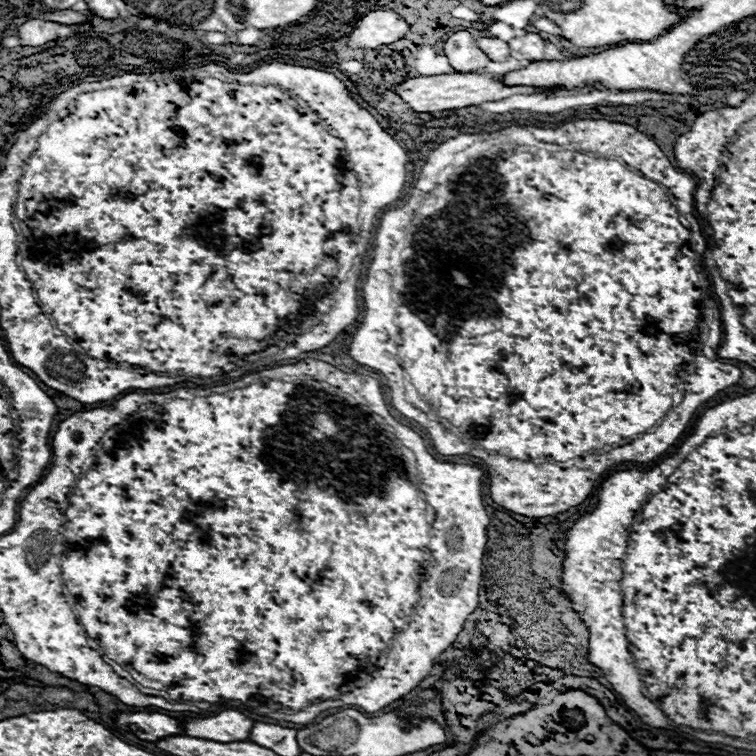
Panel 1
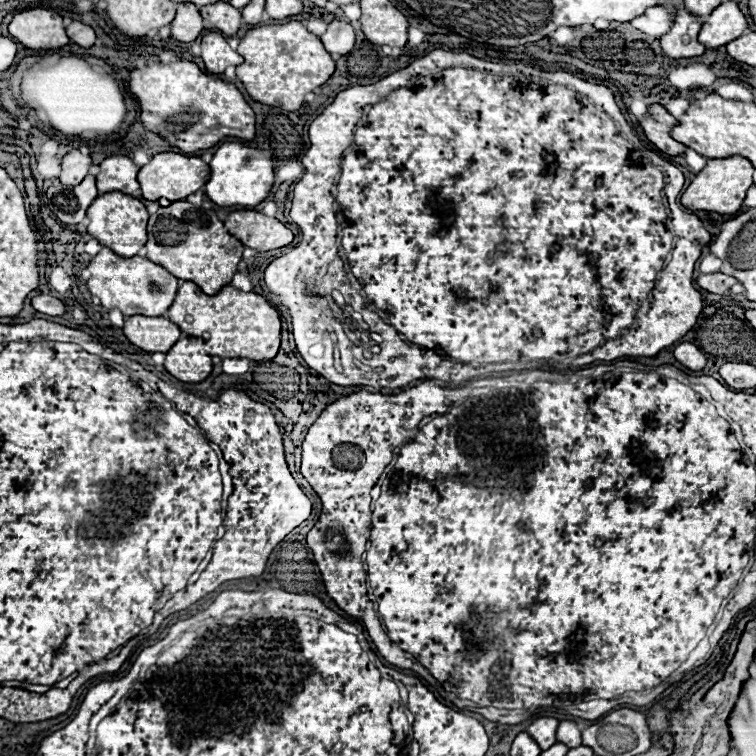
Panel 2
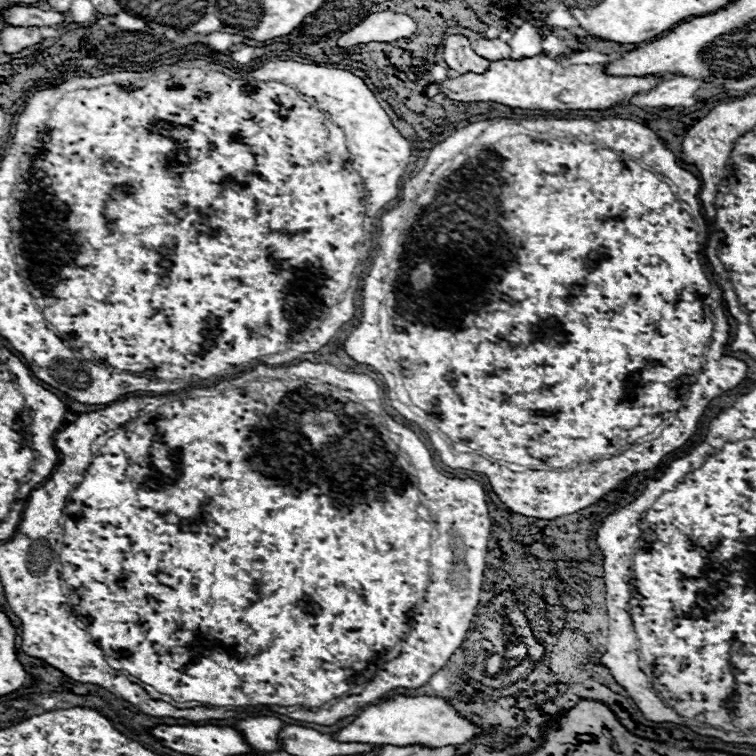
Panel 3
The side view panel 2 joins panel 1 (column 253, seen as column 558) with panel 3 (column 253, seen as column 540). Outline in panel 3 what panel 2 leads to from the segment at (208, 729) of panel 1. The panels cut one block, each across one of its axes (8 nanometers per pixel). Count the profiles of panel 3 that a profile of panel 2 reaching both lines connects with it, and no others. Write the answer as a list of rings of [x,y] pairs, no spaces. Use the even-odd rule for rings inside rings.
[[[272,716],[242,718],[242,720],[236,720],[236,724],[234,724],[234,728],[244,736],[244,740],[260,752],[280,750],[276,736],[282,726],[284,726],[284,722],[280,722],[278,718],[272,718]]]

